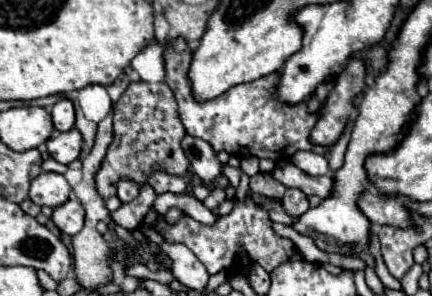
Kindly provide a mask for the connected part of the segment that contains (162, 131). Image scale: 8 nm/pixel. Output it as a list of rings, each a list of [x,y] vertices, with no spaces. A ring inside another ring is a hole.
[[[130,83],[118,103],[114,103],[114,141],[110,143],[106,157],[96,173],[96,191],[108,199],[116,195],[118,179],[146,179],[150,171],[162,169],[172,175],[184,175],[190,167],[180,141],[186,137],[186,129],[178,117],[176,99],[166,83]]]

